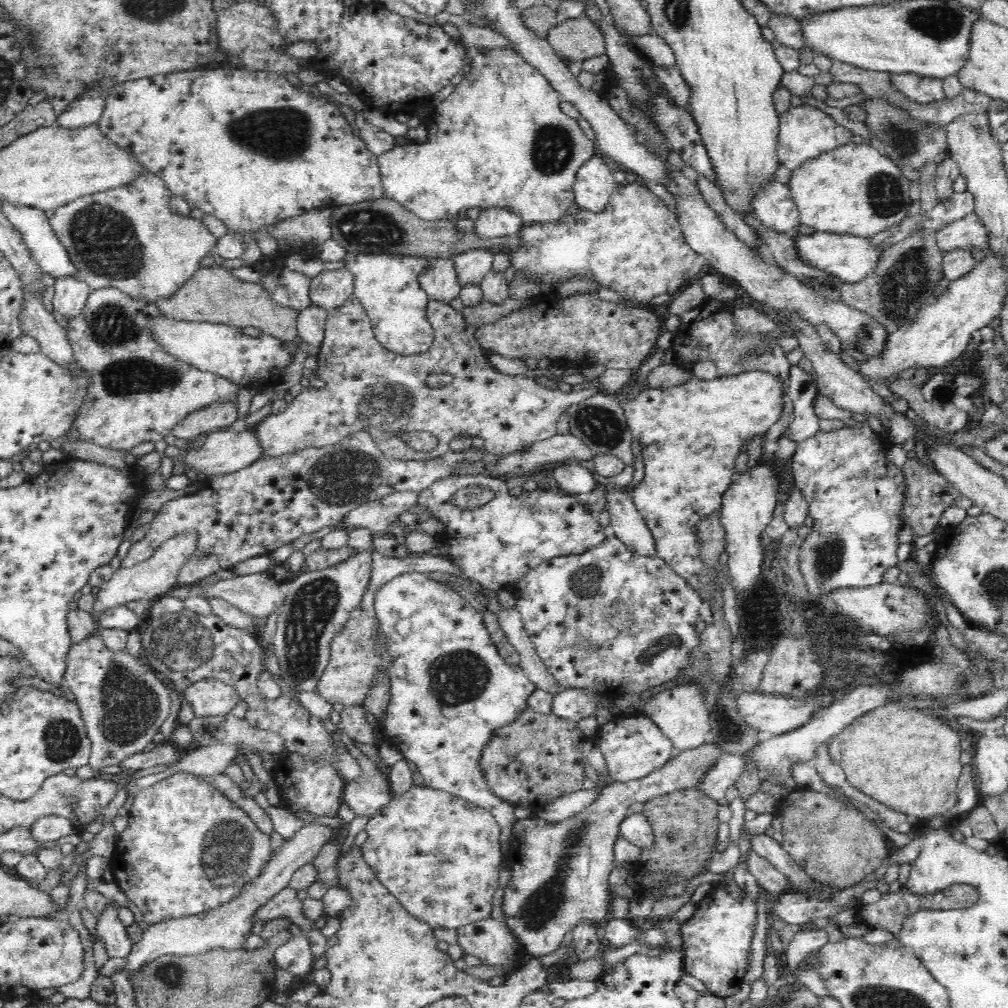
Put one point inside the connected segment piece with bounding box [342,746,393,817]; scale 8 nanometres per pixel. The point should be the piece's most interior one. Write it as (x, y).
(365, 795)

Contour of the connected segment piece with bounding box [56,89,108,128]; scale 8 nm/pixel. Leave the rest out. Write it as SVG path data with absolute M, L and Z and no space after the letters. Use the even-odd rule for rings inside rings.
M95 89L91 93L83 94L76 102L73 102L64 113L57 116L58 124L64 128L93 125L99 122L104 110L106 98L105 90Z

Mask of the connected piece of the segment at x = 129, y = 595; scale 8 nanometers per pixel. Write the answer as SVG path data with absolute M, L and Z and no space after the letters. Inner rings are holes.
M196 531L181 532L172 535L166 542L157 546L152 556L144 562L139 562L129 567L120 566L118 569L115 569L108 582L101 584L95 590L96 602L90 612L92 617L94 617L94 621L96 621L97 614L103 610L142 599L155 600L176 587L176 577L178 576L180 567L197 549L198 538L199 534Z

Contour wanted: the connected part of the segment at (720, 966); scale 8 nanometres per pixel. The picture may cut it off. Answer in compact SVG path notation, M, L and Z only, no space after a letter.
M718 888L711 891L708 896L704 896L697 903L696 912L686 923L681 925L680 931L683 942L683 971L688 972L690 976L694 976L700 982L706 985L710 994L714 996L730 997L736 995L742 982L744 982L747 952L750 948L752 937L757 924L757 905L756 900L744 890L742 898L736 900L726 888Z

